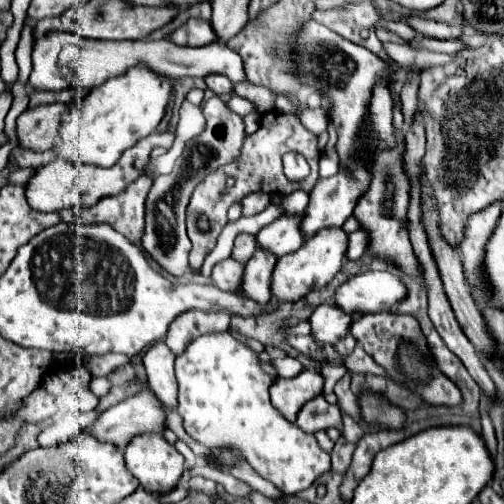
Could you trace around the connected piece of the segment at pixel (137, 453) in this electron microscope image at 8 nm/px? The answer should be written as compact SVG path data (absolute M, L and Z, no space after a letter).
M157 433L139 435L139 437L131 439L131 443L125 449L125 463L127 463L129 473L139 481L139 487L143 487L145 491L149 491L153 495L165 495L169 491L173 491L185 471L183 455L179 455L177 449L173 445L169 445L163 439L163 435L157 435Z

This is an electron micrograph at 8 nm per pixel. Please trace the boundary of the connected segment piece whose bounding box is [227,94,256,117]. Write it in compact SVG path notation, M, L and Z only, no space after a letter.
M235 94L227 102L227 106L230 108L230 110L237 113L241 117L244 117L249 113L256 112L255 105L253 105L253 103Z

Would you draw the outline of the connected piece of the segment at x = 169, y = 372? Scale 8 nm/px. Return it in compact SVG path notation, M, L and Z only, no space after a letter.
M165 343L153 345L143 355L143 365L147 371L147 383L151 391L169 407L177 407L177 379L173 373L173 353Z

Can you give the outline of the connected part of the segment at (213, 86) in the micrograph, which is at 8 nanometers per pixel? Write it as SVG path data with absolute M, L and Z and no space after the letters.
M209 75L207 81L207 87L215 93L215 95L225 95L225 93L231 93L233 91L233 83L229 83L229 79L225 79L223 75Z

